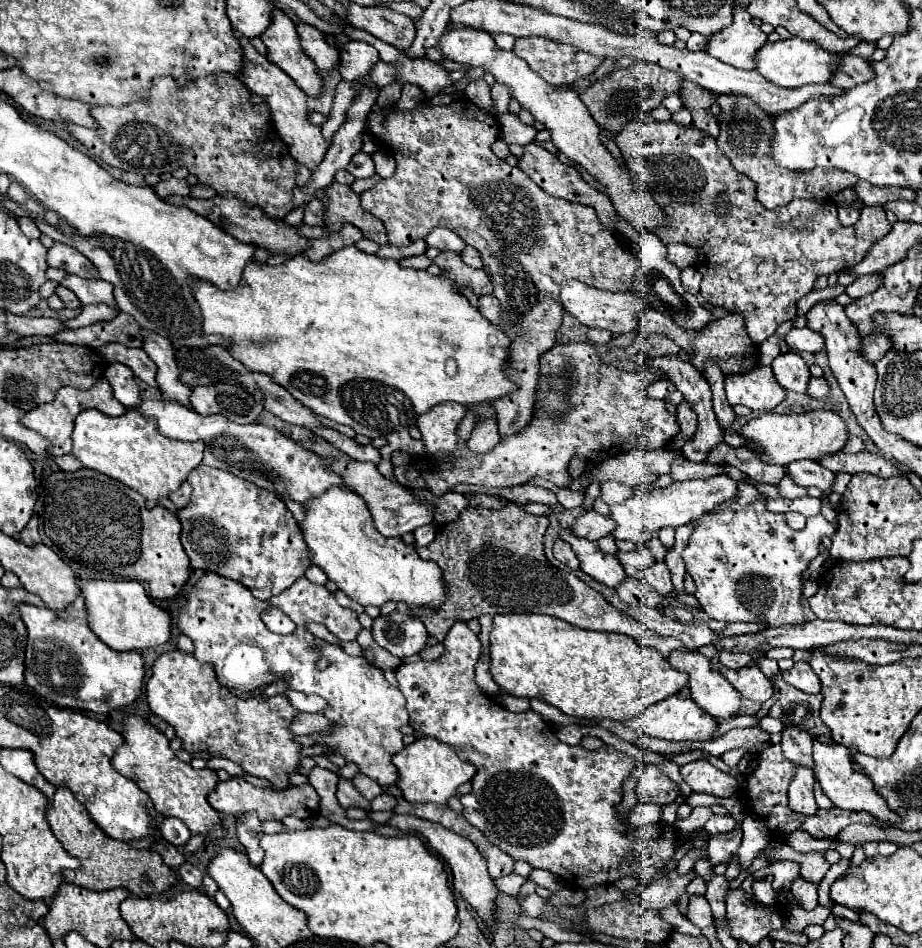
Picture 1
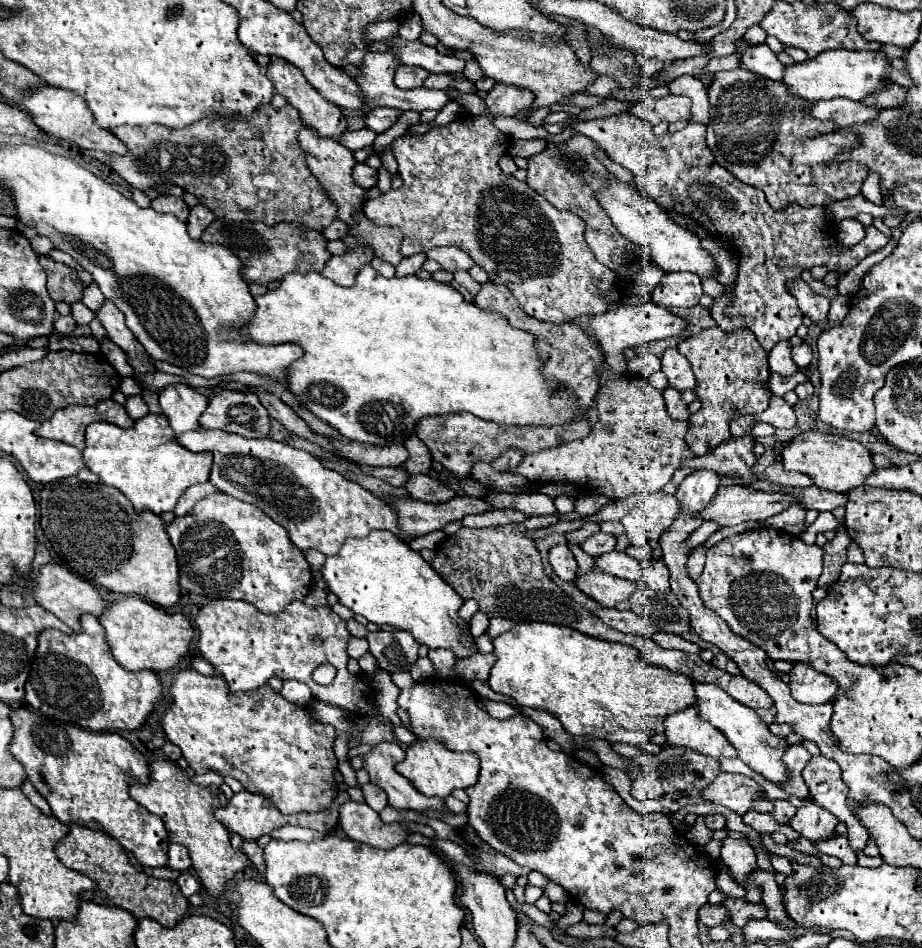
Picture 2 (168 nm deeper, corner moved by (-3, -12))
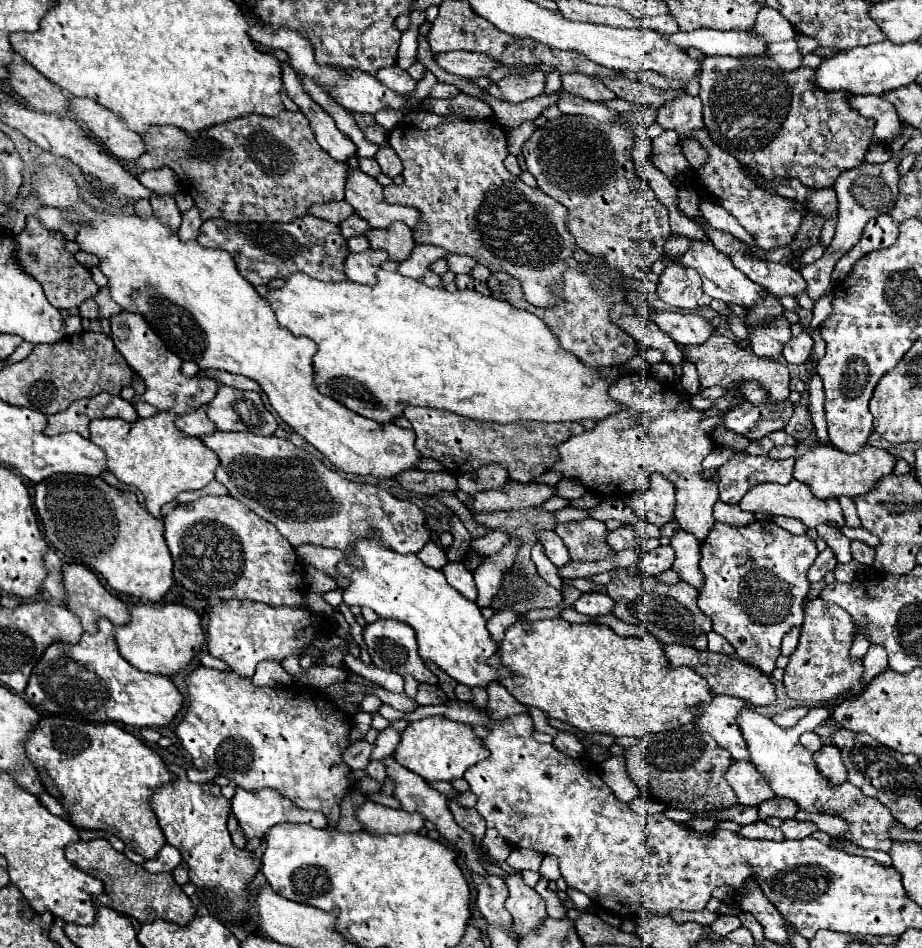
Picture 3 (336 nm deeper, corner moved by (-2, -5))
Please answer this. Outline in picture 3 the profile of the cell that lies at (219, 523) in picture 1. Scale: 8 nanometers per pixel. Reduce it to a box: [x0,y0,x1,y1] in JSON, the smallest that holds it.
[165,497,303,607]

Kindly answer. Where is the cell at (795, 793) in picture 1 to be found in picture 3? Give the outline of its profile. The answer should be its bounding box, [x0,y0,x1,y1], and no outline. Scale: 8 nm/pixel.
[781,819,817,839]

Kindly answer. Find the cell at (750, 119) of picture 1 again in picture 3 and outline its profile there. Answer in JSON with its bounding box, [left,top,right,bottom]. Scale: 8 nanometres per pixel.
[699,55,873,189]

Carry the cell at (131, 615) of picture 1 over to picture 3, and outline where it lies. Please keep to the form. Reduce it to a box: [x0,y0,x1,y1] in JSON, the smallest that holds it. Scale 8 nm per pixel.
[115,605,205,677]

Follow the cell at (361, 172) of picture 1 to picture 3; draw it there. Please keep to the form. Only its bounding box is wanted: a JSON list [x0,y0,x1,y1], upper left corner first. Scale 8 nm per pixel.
[359,157,379,177]

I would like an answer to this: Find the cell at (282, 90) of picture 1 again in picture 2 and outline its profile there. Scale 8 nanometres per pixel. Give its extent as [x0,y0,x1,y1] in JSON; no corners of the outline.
[298,124,364,226]

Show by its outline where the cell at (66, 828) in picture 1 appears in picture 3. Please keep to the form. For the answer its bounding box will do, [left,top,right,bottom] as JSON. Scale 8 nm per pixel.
[65,839,195,925]

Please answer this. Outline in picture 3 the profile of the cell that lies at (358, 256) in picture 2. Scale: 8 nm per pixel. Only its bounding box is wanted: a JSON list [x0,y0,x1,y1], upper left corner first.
[345,251,387,287]

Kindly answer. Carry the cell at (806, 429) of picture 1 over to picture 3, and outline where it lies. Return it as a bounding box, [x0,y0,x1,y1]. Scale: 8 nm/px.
[793,445,897,499]

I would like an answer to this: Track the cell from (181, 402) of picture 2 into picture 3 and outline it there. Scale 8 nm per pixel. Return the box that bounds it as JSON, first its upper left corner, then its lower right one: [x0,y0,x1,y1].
[175,405,217,437]

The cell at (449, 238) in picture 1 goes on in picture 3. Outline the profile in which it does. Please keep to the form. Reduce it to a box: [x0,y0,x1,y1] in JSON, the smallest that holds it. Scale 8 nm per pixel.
[447,255,477,275]

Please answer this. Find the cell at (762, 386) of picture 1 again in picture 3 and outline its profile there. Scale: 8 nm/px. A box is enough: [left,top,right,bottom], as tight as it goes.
[553,373,793,541]

